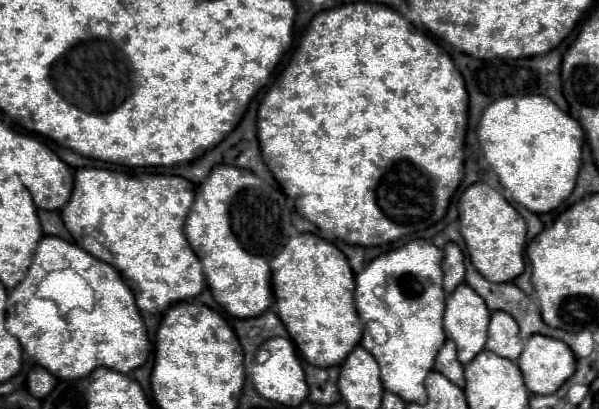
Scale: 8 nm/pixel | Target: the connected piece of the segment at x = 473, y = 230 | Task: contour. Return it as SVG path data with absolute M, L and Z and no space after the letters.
M474 183L470 185L460 197L458 203L460 233L468 245L470 251L470 259L472 265L492 283L504 283L504 281L512 281L516 279L522 271L524 271L524 248L526 247L526 223L522 219L522 215L498 193L494 191L490 185L486 183Z

